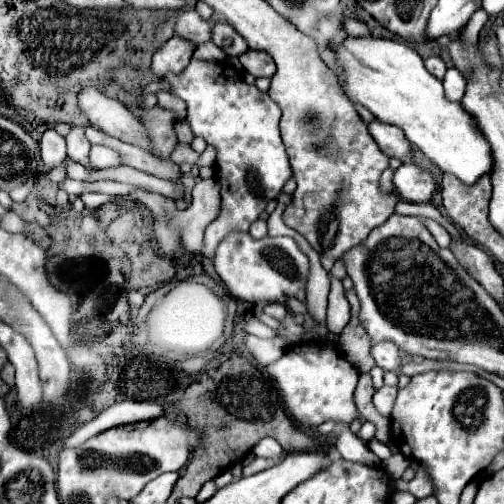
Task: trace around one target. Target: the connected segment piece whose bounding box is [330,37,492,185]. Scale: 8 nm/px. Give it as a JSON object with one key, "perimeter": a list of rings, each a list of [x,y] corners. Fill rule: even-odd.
{"perimeter":[[[346,37],[346,41],[342,41],[340,45],[334,45],[330,49],[334,51],[336,63],[342,69],[342,73],[338,73],[334,69],[334,75],[336,75],[340,89],[344,91],[344,95],[352,103],[364,105],[374,117],[378,117],[378,121],[400,127],[404,131],[406,139],[412,145],[416,145],[434,165],[438,165],[446,173],[456,175],[466,185],[476,183],[478,177],[492,171],[490,147],[486,145],[474,119],[470,117],[470,113],[466,113],[462,109],[460,103],[446,101],[442,83],[426,71],[422,57],[412,47],[408,47],[400,41],[394,41],[394,39],[382,39],[382,37]]]}

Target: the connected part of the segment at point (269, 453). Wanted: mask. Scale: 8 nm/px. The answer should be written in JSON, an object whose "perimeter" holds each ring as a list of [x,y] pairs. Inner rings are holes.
{"perimeter":[[[266,437],[266,439],[262,439],[262,441],[252,449],[252,453],[254,453],[256,457],[274,457],[274,459],[280,459],[280,457],[282,457],[282,447],[280,447],[274,439]]]}

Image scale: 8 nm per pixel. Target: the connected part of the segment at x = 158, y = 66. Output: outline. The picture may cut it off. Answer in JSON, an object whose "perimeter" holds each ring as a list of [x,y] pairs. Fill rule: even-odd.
{"perimeter":[[[174,35],[168,39],[152,57],[152,71],[158,75],[164,73],[180,73],[188,63],[194,53],[194,45],[186,41],[184,37]]]}

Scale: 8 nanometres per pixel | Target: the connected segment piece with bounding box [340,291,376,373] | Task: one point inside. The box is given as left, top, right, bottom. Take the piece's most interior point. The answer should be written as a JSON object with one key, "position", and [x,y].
{"position":[355,343]}

